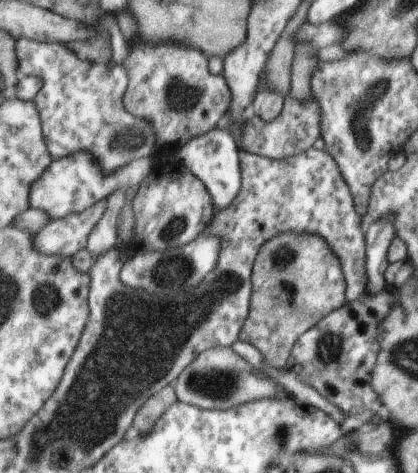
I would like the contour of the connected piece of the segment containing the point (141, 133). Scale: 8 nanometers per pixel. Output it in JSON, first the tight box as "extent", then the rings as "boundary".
{"extent":[16,39,157,174],"boundary":[[[19,39],[16,55],[20,76],[43,78],[43,86],[33,101],[40,113],[44,141],[53,161],[87,150],[99,160],[107,174],[137,159],[157,160],[154,126],[144,118],[137,118],[125,106],[129,76],[123,65],[90,63],[73,54],[65,43],[51,41]]]}

